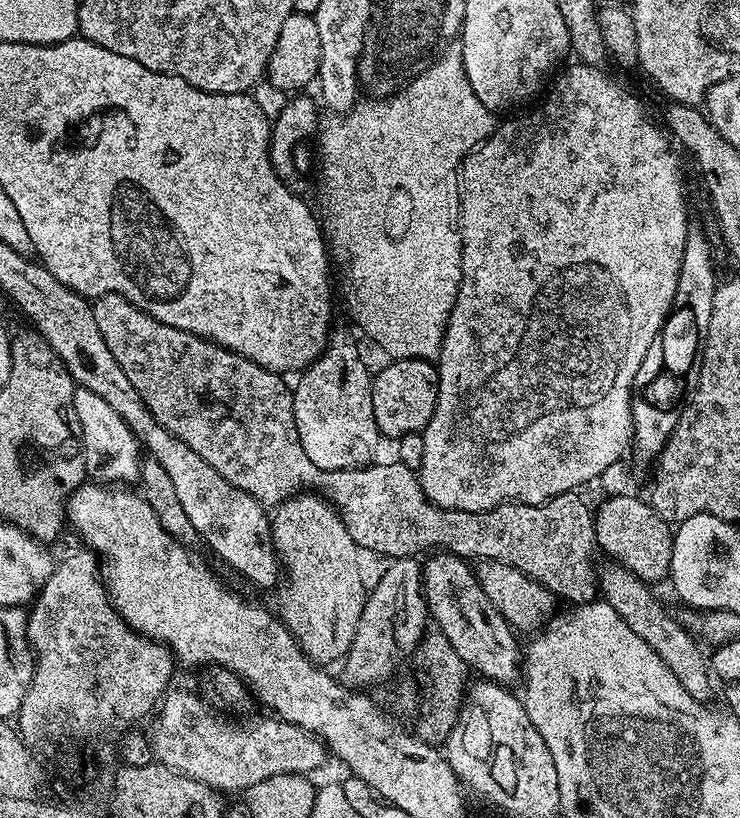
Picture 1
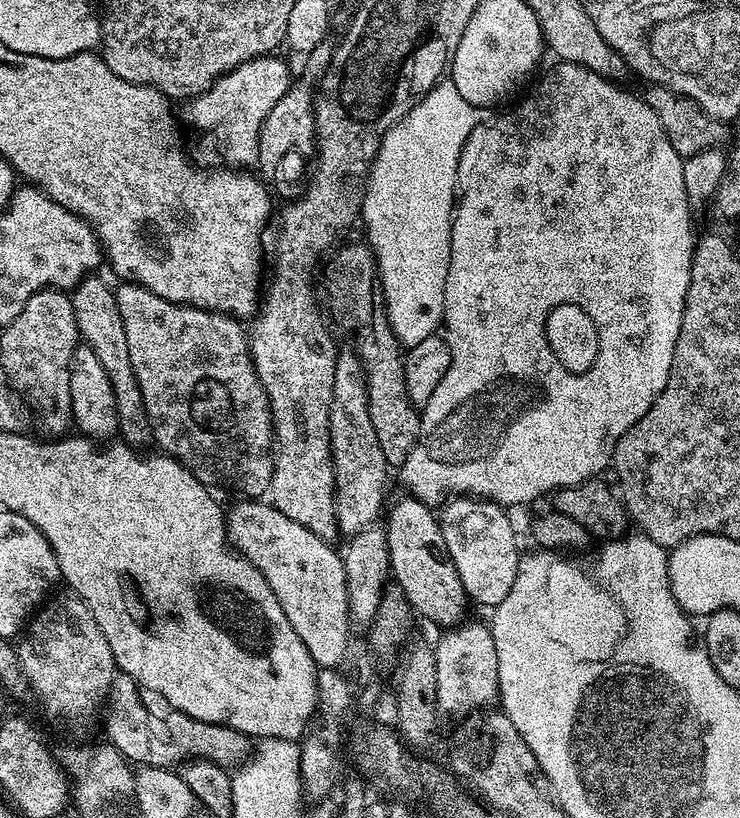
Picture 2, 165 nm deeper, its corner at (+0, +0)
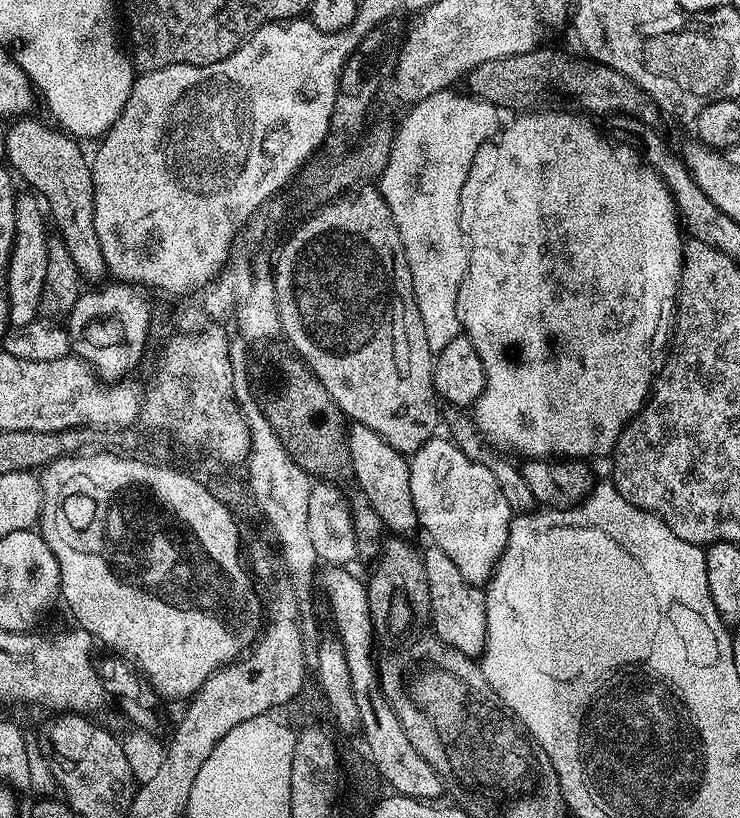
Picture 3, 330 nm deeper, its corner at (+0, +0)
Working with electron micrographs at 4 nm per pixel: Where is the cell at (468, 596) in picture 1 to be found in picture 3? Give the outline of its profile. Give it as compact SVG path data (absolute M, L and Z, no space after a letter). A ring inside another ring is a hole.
M352 424L346 432L346 447L351 475L356 475L359 491L367 498L368 504L374 506L378 518L382 518L385 529L401 538L407 532L417 531L418 523L415 514L413 495L410 492L409 461L405 453L394 450L390 442L378 438L370 426Z

